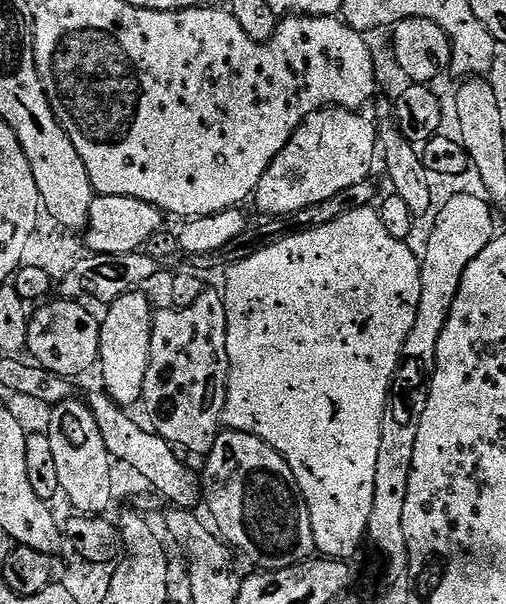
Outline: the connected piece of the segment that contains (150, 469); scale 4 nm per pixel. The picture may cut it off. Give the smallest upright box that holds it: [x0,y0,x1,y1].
[86,392,205,510]

